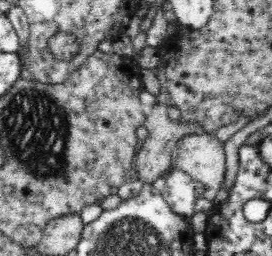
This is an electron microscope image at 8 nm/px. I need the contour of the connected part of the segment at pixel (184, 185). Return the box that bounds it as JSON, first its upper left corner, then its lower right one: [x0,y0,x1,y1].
[159,168,196,218]

